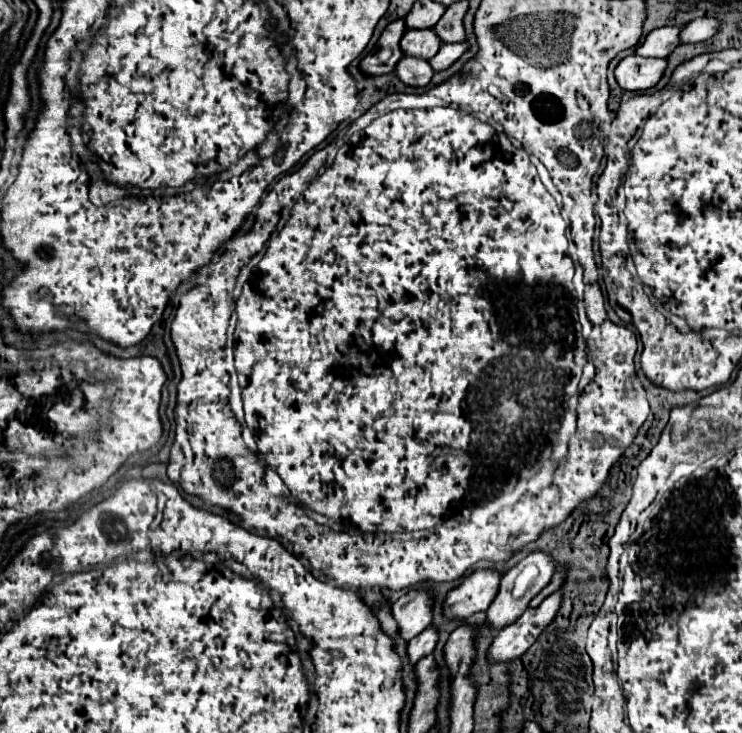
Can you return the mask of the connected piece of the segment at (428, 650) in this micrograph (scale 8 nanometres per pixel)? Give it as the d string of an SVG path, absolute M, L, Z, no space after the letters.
M430 626L422 634L418 634L416 638L412 638L410 644L408 644L410 662L416 664L422 656L432 654L432 650L436 648L436 642L438 642L438 628L436 626Z

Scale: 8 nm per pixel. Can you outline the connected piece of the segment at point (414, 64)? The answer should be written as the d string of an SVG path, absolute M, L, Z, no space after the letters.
M404 56L396 66L396 74L408 86L426 86L432 80L434 70L430 62L424 58Z

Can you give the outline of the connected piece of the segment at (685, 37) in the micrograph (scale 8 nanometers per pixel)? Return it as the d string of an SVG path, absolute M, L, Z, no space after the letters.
M696 18L684 26L680 38L682 42L704 42L718 32L718 26L716 18Z

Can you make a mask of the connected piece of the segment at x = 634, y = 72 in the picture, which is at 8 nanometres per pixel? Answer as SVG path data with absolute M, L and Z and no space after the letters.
M632 54L620 60L614 74L620 88L638 92L638 90L654 88L664 76L666 66L668 66L666 58L644 58L644 56Z

